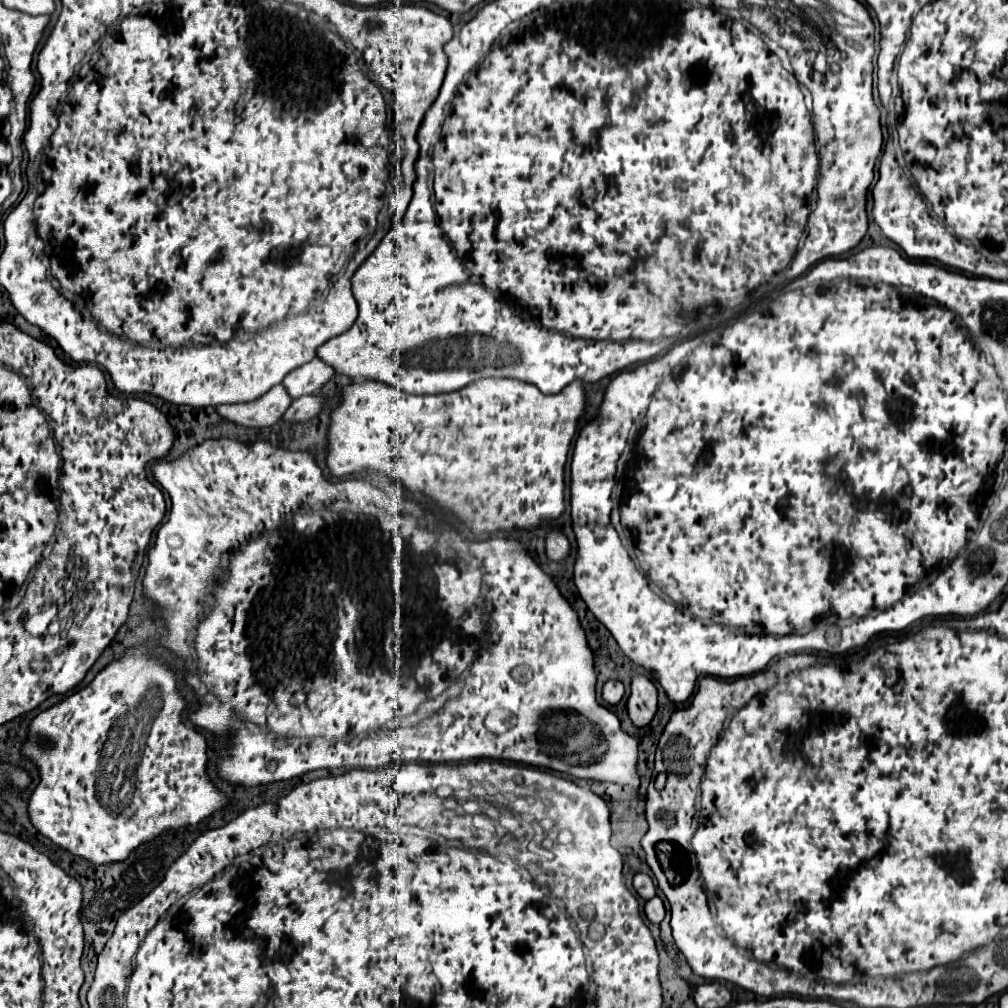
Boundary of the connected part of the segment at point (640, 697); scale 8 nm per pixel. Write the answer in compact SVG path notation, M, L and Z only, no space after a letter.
M636 675L626 705L630 719L638 729L650 725L656 713L656 687L652 685L652 681L642 675Z

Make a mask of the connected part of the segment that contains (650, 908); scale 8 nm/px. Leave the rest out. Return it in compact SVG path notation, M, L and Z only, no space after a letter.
M652 897L650 901L646 901L644 913L652 923L660 923L664 919L664 903L662 903L662 899L660 897Z

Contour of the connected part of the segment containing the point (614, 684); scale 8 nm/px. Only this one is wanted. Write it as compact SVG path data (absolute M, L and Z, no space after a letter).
M606 681L602 689L602 699L610 705L616 705L624 697L624 685L620 681Z

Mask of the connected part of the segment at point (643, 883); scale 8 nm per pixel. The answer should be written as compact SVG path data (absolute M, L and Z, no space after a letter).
M636 873L634 875L634 889L642 899L650 899L652 895L656 895L656 887L652 883L652 877L646 873Z

